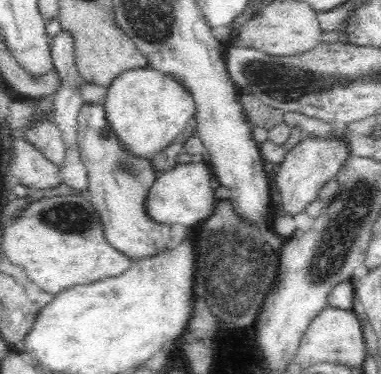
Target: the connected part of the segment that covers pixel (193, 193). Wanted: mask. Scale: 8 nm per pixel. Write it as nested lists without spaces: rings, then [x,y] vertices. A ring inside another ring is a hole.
[[[205,162],[176,164],[169,171],[159,172],[146,197],[146,212],[155,223],[175,223],[183,227],[197,227],[213,214],[219,198],[215,196],[215,183],[210,166]]]

